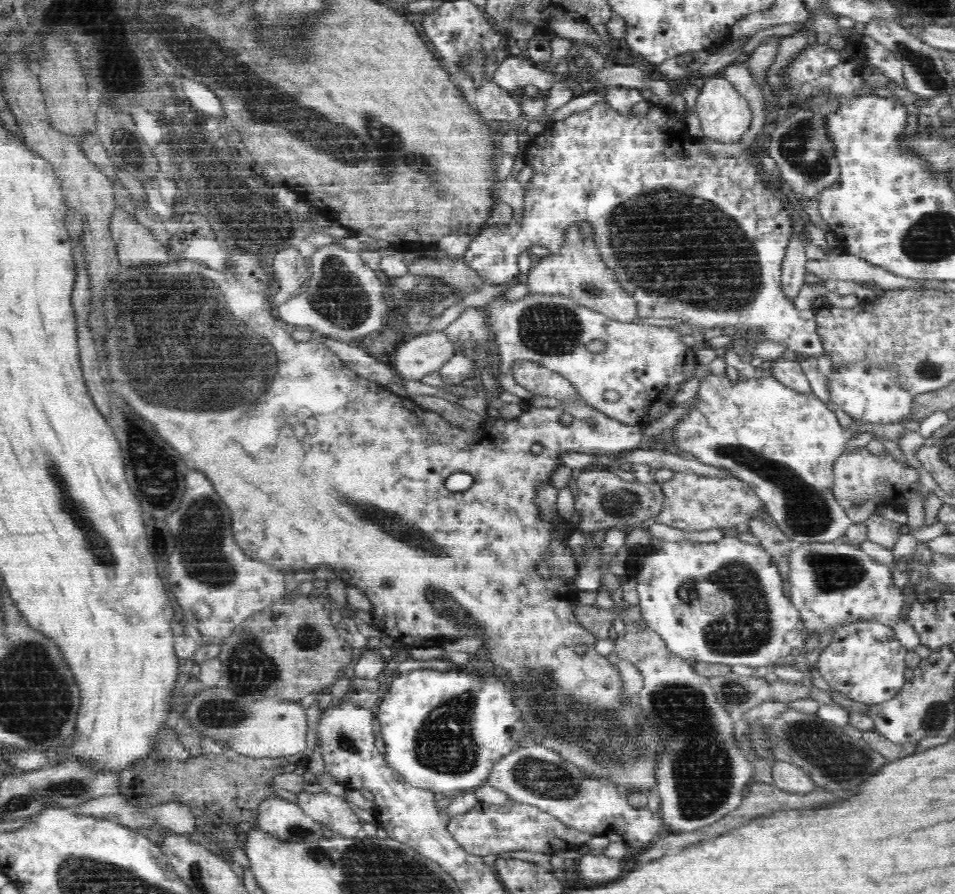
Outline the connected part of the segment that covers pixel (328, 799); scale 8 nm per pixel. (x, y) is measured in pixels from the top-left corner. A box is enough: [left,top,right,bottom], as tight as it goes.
[297,793,362,837]

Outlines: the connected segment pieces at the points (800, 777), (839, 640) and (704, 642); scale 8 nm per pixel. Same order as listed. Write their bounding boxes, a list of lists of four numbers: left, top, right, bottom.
[[771,762,817,794],[817,621,908,705],[634,536,800,666]]

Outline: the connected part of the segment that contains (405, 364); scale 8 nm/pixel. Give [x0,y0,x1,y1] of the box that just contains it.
[391,330,454,380]

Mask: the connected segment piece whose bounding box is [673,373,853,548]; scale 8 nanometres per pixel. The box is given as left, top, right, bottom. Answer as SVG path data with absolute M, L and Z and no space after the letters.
M710 373L702 378L695 397L700 399L696 408L674 427L675 452L694 457L702 464L724 468L733 477L750 485L766 506L777 528L792 542L794 548L813 543L835 543L842 539L853 523L846 515L844 505L833 492L834 462L845 454L850 439L848 429L842 427L828 404L812 396L802 395L784 386L774 377L738 380L732 383L724 376Z

